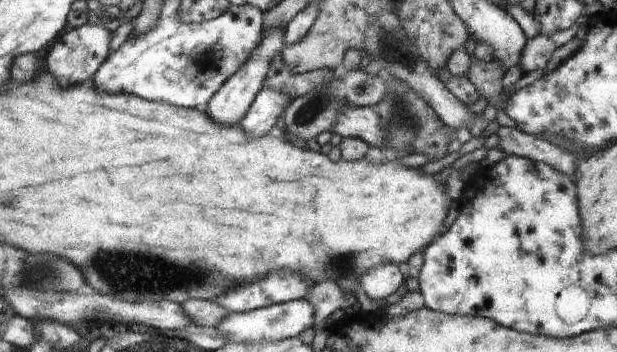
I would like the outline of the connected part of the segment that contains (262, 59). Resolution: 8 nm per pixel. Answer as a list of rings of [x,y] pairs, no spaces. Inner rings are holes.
[[[262,29],[262,39],[260,44],[250,55],[250,59],[236,71],[231,77],[228,77],[222,87],[218,89],[217,93],[214,93],[210,102],[205,107],[205,113],[208,113],[208,117],[220,125],[236,125],[246,116],[249,112],[249,108],[252,106],[256,95],[263,89],[264,81],[266,81],[266,73],[270,69],[270,61],[281,55],[281,51],[284,49],[284,30],[282,29]]]

